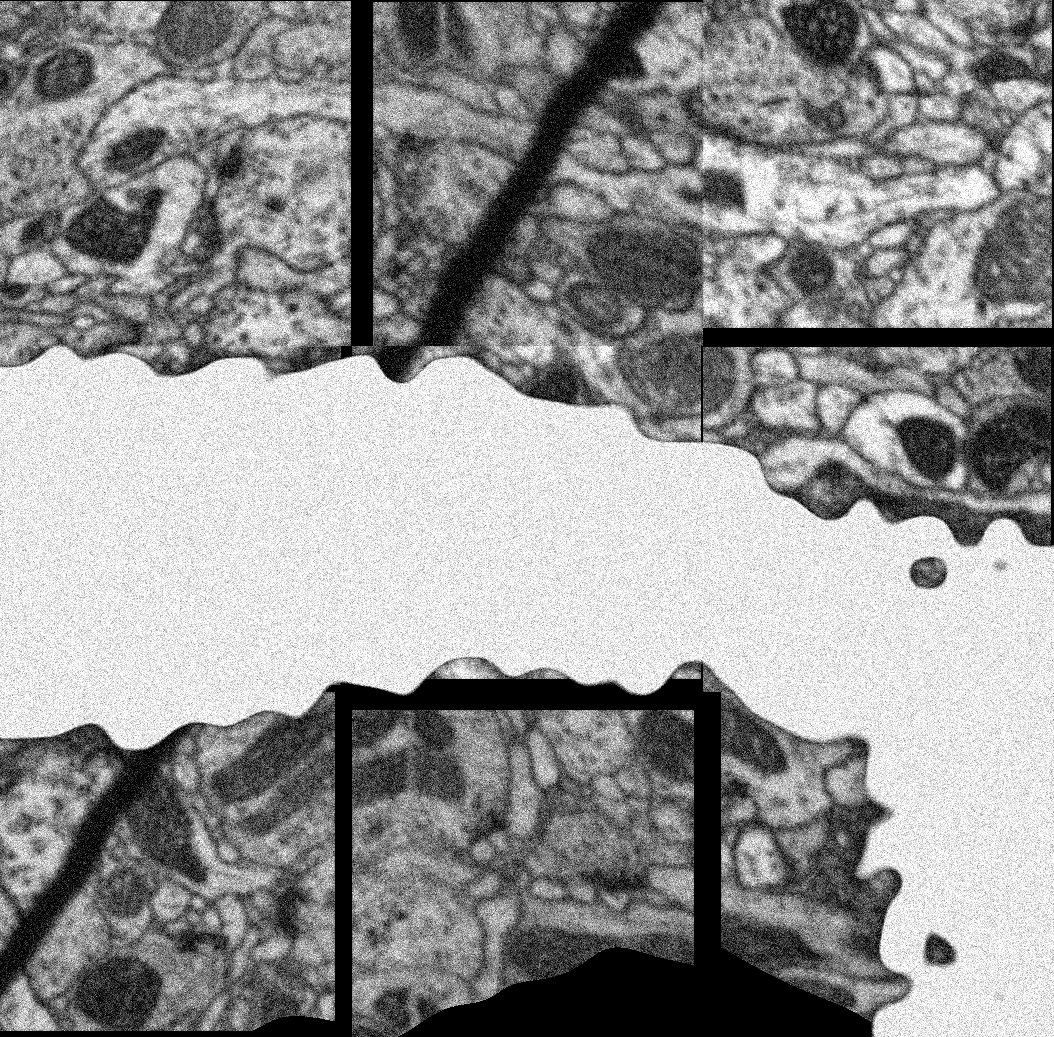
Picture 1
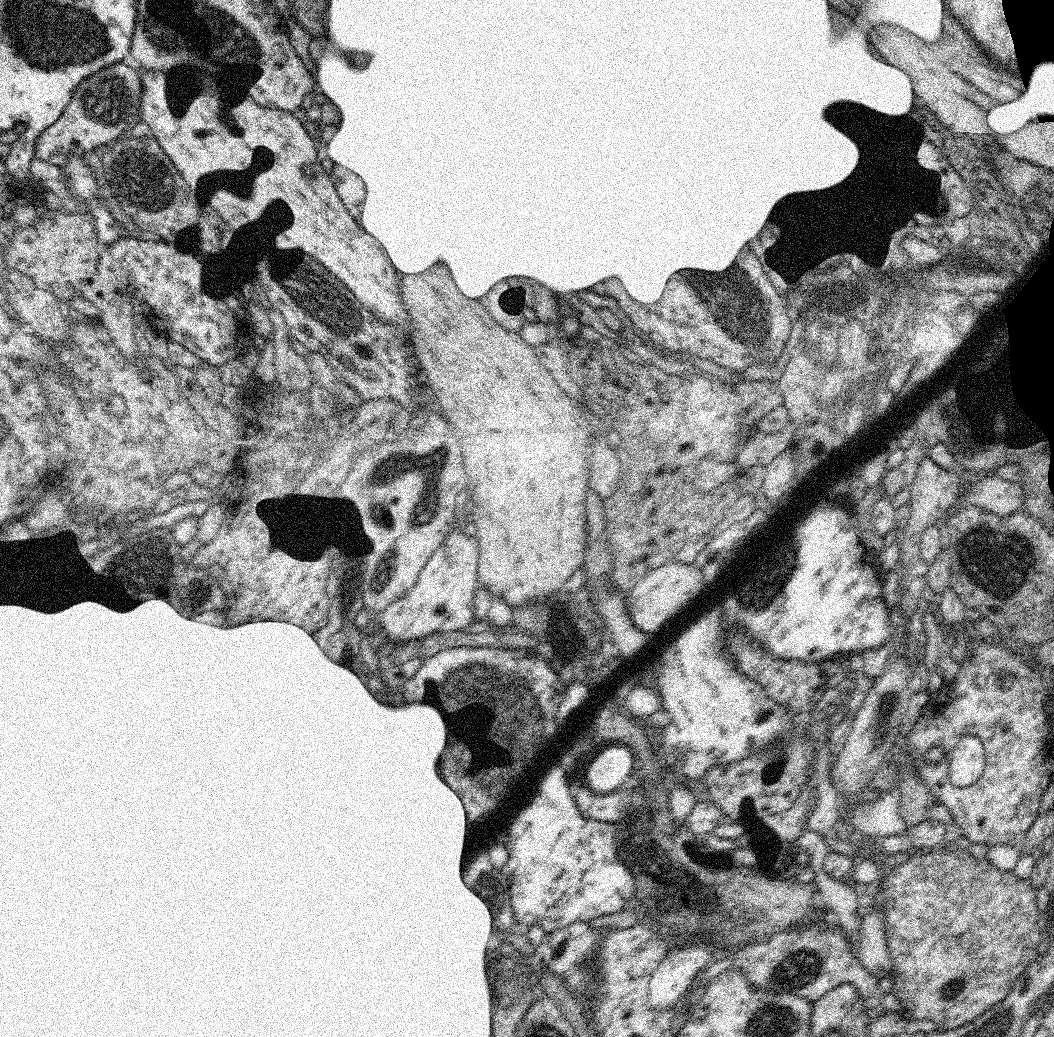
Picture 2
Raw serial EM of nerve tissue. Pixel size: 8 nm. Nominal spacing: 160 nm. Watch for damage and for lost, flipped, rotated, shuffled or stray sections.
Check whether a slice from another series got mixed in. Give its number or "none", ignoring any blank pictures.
none

